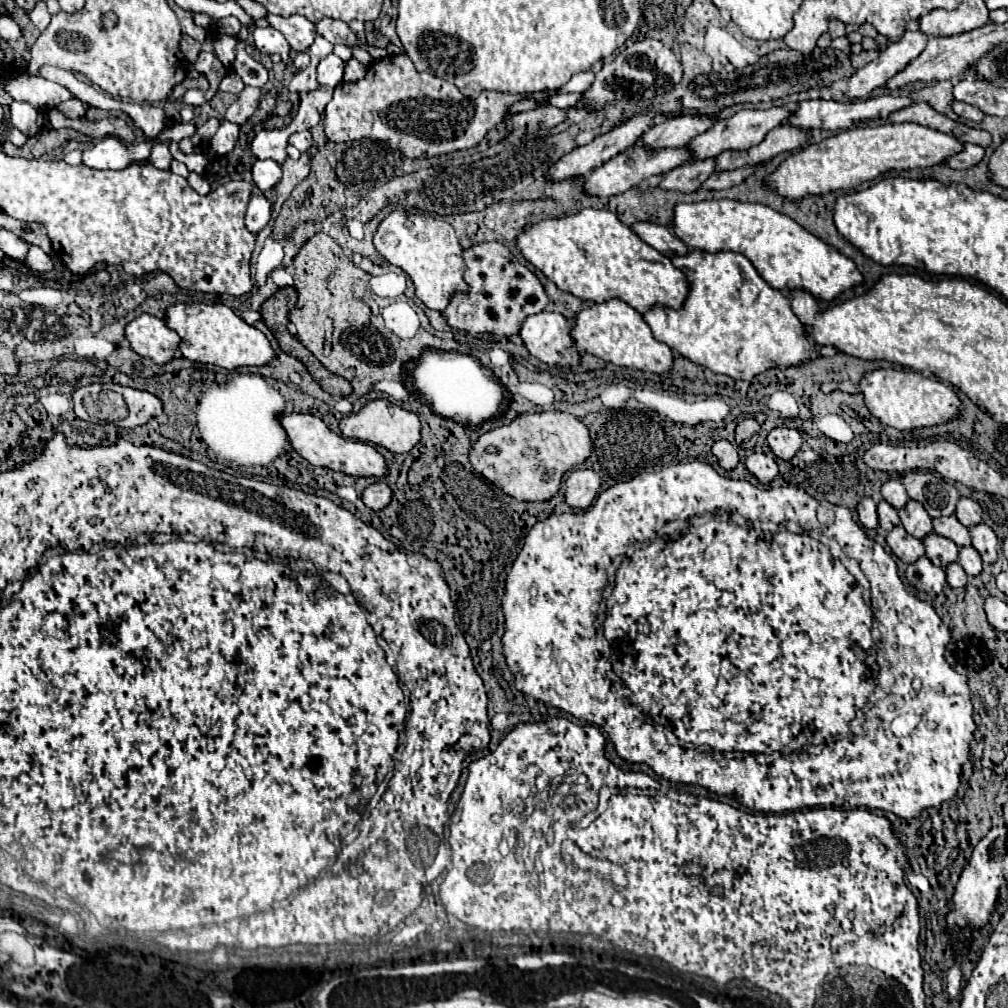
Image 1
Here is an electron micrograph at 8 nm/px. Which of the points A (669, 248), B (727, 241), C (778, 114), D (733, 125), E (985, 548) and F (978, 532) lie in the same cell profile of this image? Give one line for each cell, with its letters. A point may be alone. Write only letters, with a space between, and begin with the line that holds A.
A
B
C D
E F

